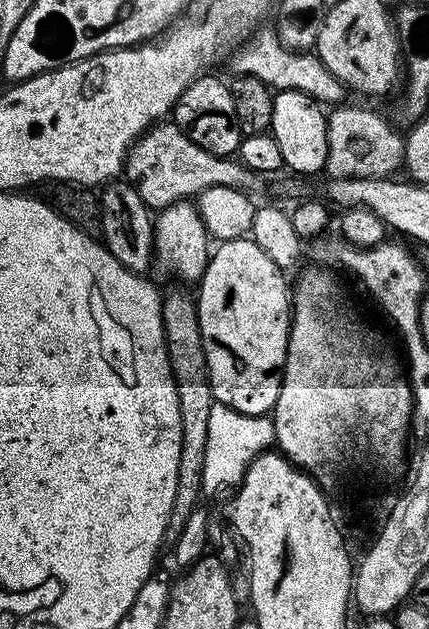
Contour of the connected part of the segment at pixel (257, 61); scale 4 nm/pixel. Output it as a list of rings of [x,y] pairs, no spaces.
[[[259,27],[233,53],[233,60],[235,68],[233,71],[237,75],[260,78],[260,82],[264,82],[272,90],[280,92],[296,90],[297,92],[303,92],[308,94],[313,100],[317,100],[326,106],[337,105],[343,99],[343,97],[341,98],[344,95],[342,83],[318,61],[317,55],[299,54],[285,48],[273,27]]]

